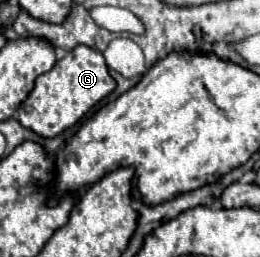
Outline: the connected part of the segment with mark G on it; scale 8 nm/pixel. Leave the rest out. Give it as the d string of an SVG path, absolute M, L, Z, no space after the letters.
M77 46L75 50L69 50L61 60L57 60L51 72L41 74L35 80L33 90L17 110L17 118L25 128L37 132L39 136L53 138L81 122L87 112L113 90L115 80L109 74L103 54L91 50L89 46Z

